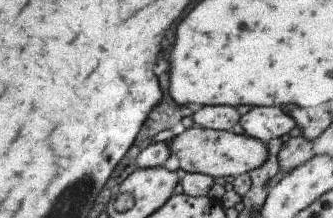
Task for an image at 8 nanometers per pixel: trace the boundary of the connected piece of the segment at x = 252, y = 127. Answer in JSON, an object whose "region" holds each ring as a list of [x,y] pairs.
{"region":[[[277,106],[254,107],[239,118],[239,123],[248,136],[265,143],[288,134],[297,126],[294,117]]]}

